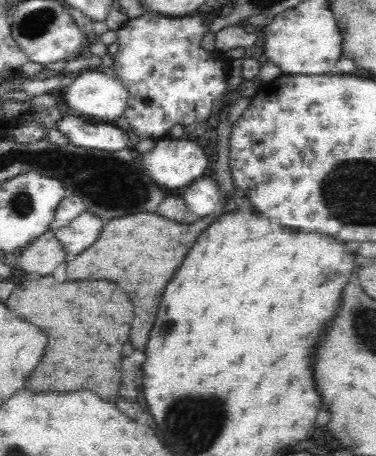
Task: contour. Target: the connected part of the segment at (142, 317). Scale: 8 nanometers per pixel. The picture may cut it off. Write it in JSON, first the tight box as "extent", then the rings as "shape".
{"extent":[67,153,235,351],"shape":[[[217,153],[217,163],[213,171],[213,179],[218,185],[220,198],[217,207],[204,218],[197,219],[194,224],[177,225],[175,221],[169,221],[155,212],[136,213],[129,217],[113,217],[102,225],[101,233],[97,239],[89,245],[85,251],[75,256],[73,261],[67,260],[67,279],[79,281],[79,279],[109,279],[115,281],[123,291],[129,293],[133,305],[135,305],[135,321],[129,331],[129,343],[143,351],[145,343],[149,339],[151,327],[157,317],[159,307],[159,289],[165,289],[165,285],[171,281],[171,277],[177,273],[179,265],[183,263],[185,255],[193,247],[193,243],[210,225],[224,213],[224,207],[235,197],[230,163],[230,153]]]}

